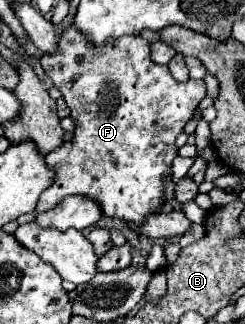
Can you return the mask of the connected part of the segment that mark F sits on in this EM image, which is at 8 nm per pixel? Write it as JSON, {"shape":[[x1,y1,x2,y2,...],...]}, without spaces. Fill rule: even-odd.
{"shape":[[73,25,63,29,57,53,43,55,41,65,53,85,63,93,63,99,71,109,75,131,71,143,45,155,45,161,57,173,57,179,41,193,37,211,43,213,53,209,67,195,87,195,101,205,103,215,123,219,125,223,141,223,147,215,157,213,165,203,163,175,171,169,171,161,177,157,175,139,195,113,197,105,205,99,205,81,189,79,187,83,179,83,173,79,167,67,151,61,149,43,139,35,121,37,117,45,93,45,85,41,85,35,81,35,79,29,73,29]]}

